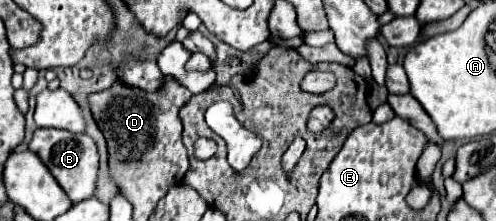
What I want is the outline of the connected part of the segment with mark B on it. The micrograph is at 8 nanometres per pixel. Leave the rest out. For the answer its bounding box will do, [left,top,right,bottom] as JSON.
[29,129,99,203]

